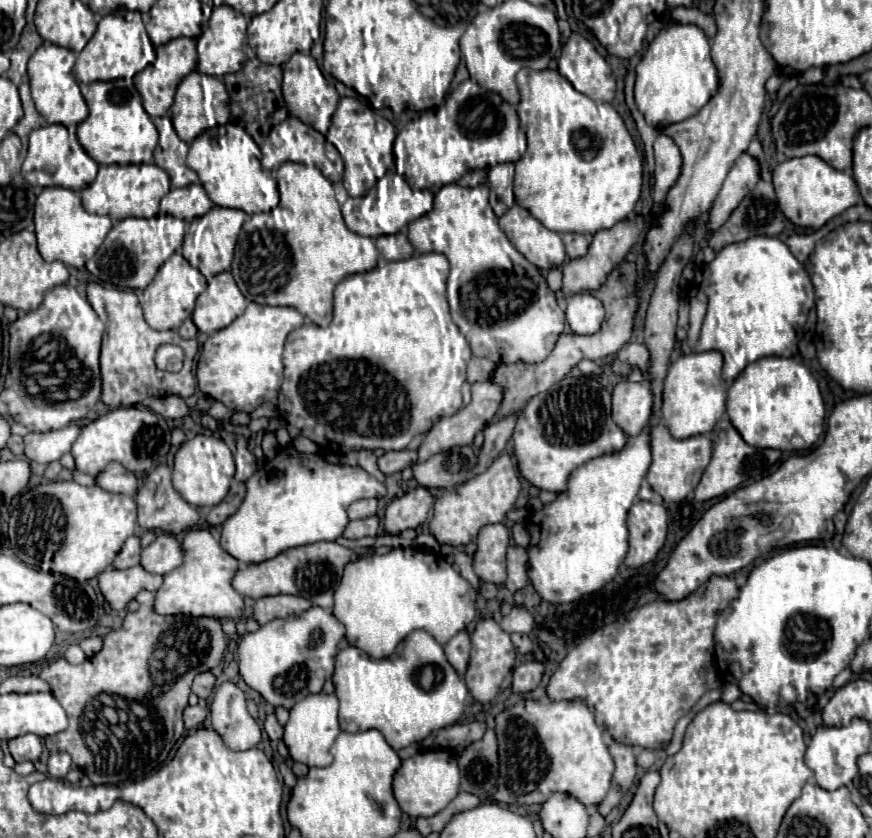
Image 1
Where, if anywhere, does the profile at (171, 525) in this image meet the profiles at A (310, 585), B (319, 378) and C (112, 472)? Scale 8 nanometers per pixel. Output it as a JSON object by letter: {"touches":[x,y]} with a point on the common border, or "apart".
{"A":"apart","B":"apart","C":{"touches":[138,488]}}

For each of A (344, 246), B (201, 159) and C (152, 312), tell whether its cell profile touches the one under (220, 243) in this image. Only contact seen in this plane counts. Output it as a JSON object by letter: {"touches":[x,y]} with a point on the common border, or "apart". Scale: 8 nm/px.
{"A":{"touches":[236,243]},"B":{"touches":[232,207]},"C":{"touches":[193,264]}}

